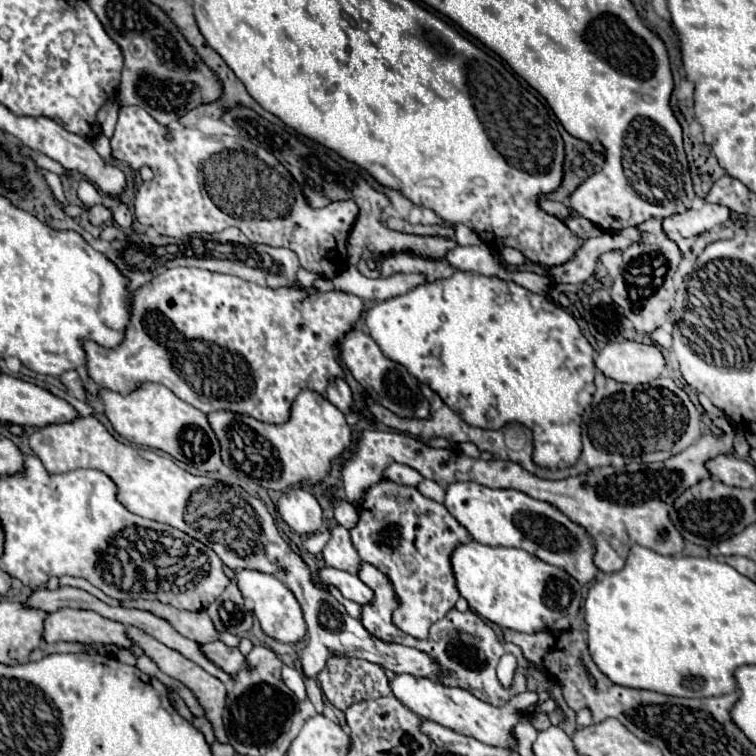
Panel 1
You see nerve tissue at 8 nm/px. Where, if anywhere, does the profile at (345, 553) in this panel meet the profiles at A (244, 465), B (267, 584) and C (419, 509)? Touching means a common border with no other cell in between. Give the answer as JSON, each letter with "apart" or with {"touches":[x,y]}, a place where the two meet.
{"A":"apart","B":"apart","C":{"touches":[353,546]}}

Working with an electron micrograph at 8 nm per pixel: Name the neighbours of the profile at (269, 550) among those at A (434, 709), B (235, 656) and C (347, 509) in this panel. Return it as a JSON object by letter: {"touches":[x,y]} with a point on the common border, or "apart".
{"A":{"touches":[419,676]},"B":"apart","C":"apart"}

